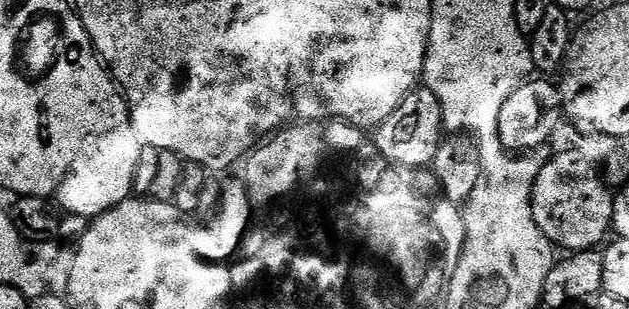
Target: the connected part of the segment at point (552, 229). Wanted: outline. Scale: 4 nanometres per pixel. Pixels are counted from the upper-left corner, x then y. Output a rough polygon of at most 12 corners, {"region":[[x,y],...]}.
{"region":[[576,151],[534,181],[534,221],[568,253],[609,238],[613,192]]}

